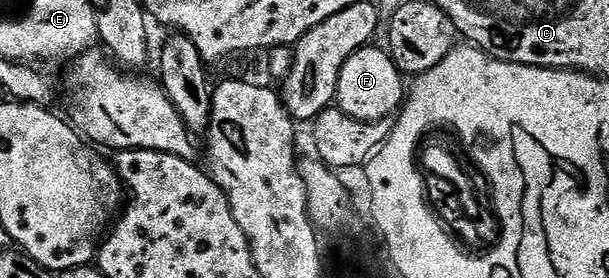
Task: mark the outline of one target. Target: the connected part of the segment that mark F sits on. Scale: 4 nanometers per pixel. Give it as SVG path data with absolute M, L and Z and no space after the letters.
M369 44L354 52L346 64L342 64L342 76L338 76L335 105L342 112L354 116L363 122L377 122L383 118L392 118L401 109L406 98L406 82L400 69L392 63L387 49L375 50Z

